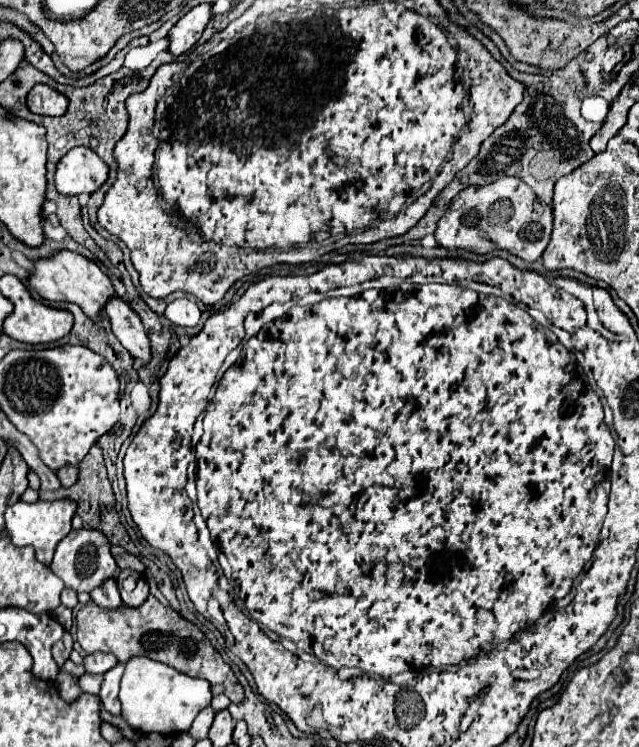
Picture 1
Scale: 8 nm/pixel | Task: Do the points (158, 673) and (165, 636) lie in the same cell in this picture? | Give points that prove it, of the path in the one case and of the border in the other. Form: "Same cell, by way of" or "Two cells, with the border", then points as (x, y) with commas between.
Two cells, with the border (125, 665), (135, 656), (146, 656), (151, 658), (151, 660), (167, 664), (167, 666), (175, 668), (175, 670), (184, 675), (207, 680), (211, 689)

